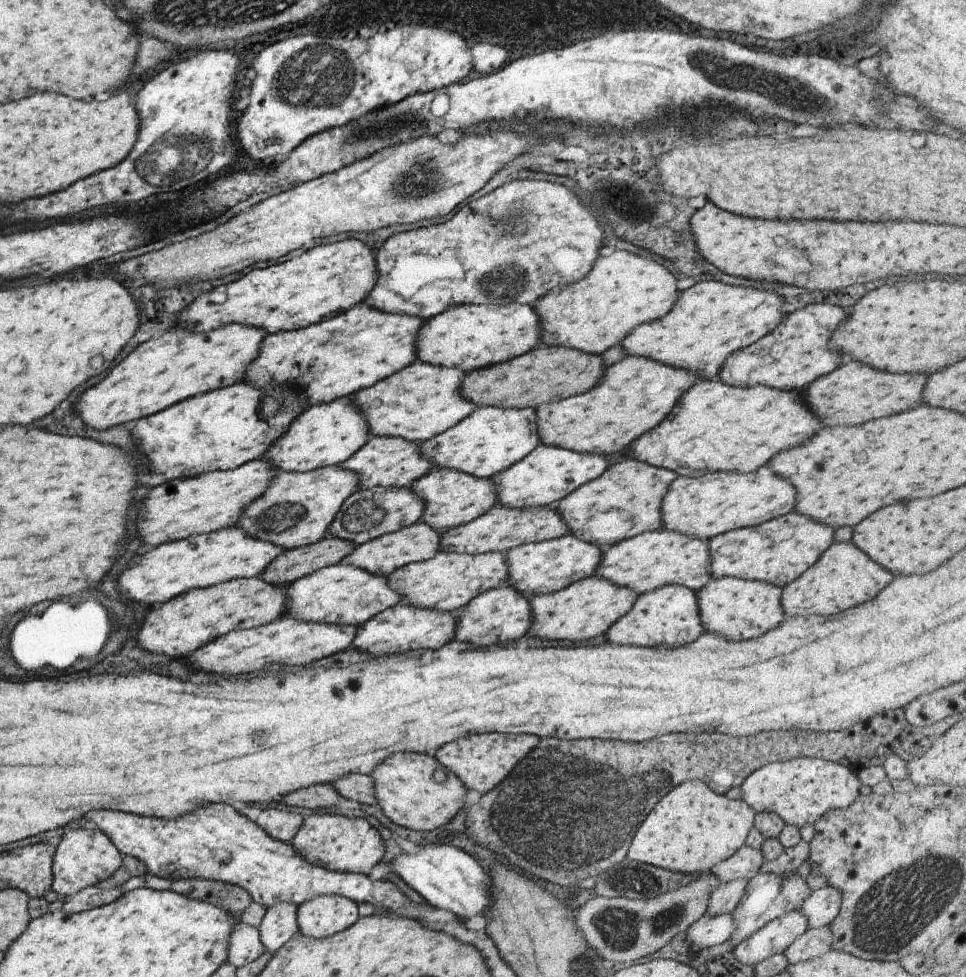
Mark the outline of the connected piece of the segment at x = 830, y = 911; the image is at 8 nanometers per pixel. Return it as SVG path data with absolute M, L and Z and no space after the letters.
M826 885L810 891L797 910L805 917L807 928L826 927L837 916L840 900L840 892Z

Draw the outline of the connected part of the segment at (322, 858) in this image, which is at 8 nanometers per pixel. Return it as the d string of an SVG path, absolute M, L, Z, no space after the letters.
M327 813L305 817L289 843L298 856L304 858L309 864L342 873L359 873L368 875L370 868L382 860L384 853L384 844L380 835L364 818L357 816L349 818Z

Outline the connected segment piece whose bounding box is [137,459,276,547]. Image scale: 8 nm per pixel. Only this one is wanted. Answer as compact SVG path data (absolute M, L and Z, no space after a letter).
M253 459L234 469L166 480L151 488L141 502L141 512L137 518L137 530L141 534L141 540L146 546L156 547L166 542L233 526L240 510L264 493L275 472L265 460Z

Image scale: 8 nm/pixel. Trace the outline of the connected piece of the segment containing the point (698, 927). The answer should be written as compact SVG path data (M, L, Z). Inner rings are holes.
M730 914L719 915L719 916L707 916L701 915L697 920L694 920L685 930L685 940L690 942L692 949L702 949L712 947L724 943L730 937L730 934L734 931L735 925Z

